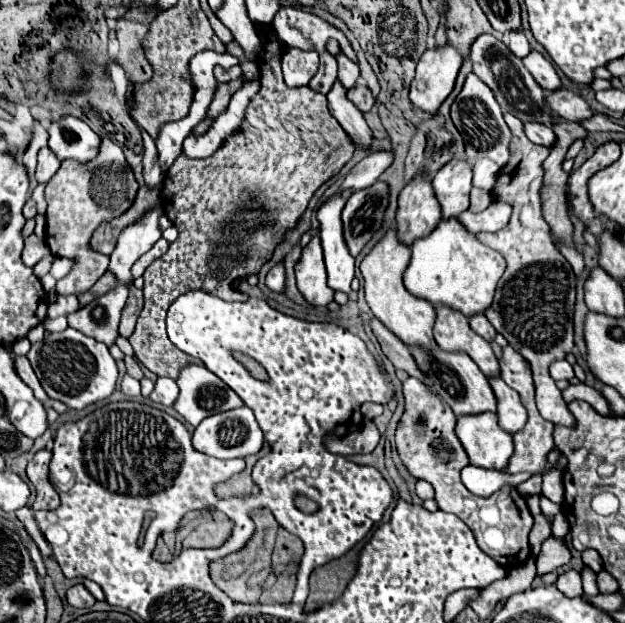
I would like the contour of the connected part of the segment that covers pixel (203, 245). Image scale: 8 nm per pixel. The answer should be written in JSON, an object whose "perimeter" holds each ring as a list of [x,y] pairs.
{"perimeter":[[[272,29],[260,33],[260,41],[260,93],[256,93],[256,97],[248,103],[240,131],[228,135],[212,157],[190,159],[182,153],[166,171],[162,183],[160,197],[164,201],[164,213],[170,217],[180,235],[174,243],[170,243],[170,249],[160,259],[152,261],[144,271],[144,309],[138,317],[136,331],[130,337],[136,359],[158,377],[176,379],[184,365],[202,365],[200,359],[186,355],[166,337],[164,321],[172,301],[192,289],[204,289],[226,301],[246,301],[248,297],[236,289],[236,281],[250,273],[258,273],[258,269],[272,257],[276,245],[282,243],[284,235],[296,227],[316,189],[334,177],[348,161],[348,155],[352,157],[356,151],[340,123],[332,117],[326,95],[316,93],[310,87],[286,87],[280,69],[286,45],[278,41]]]}

